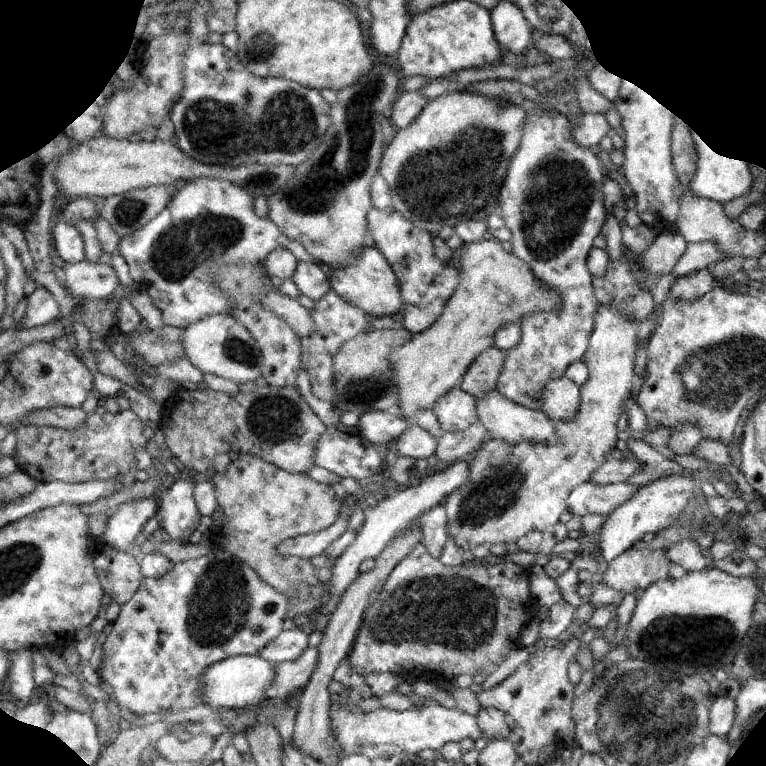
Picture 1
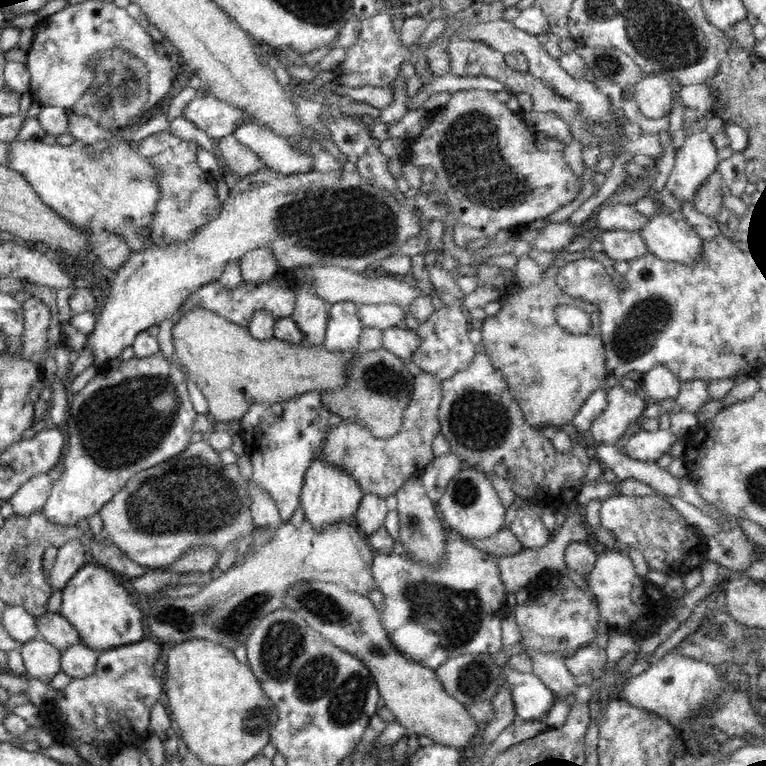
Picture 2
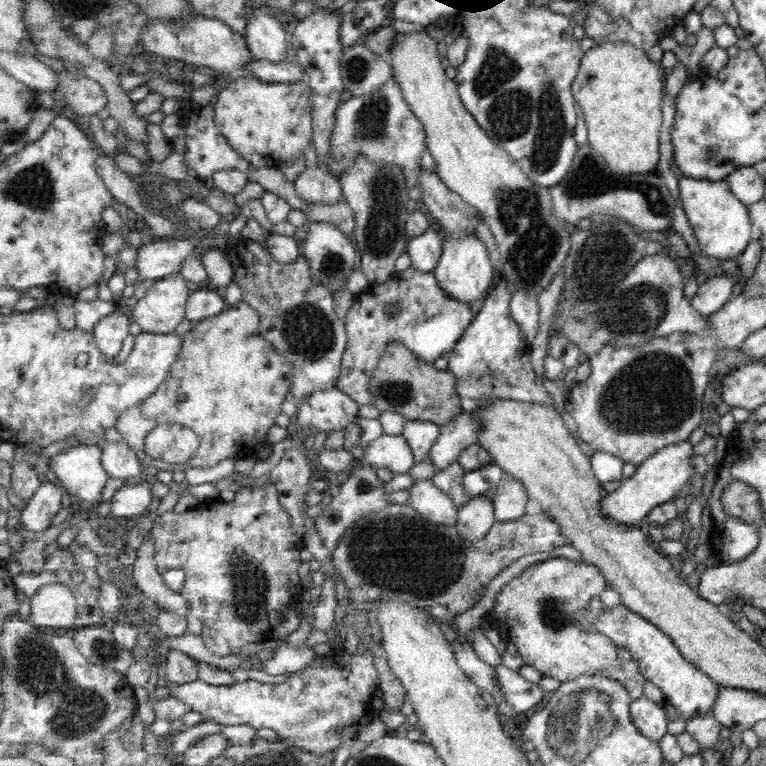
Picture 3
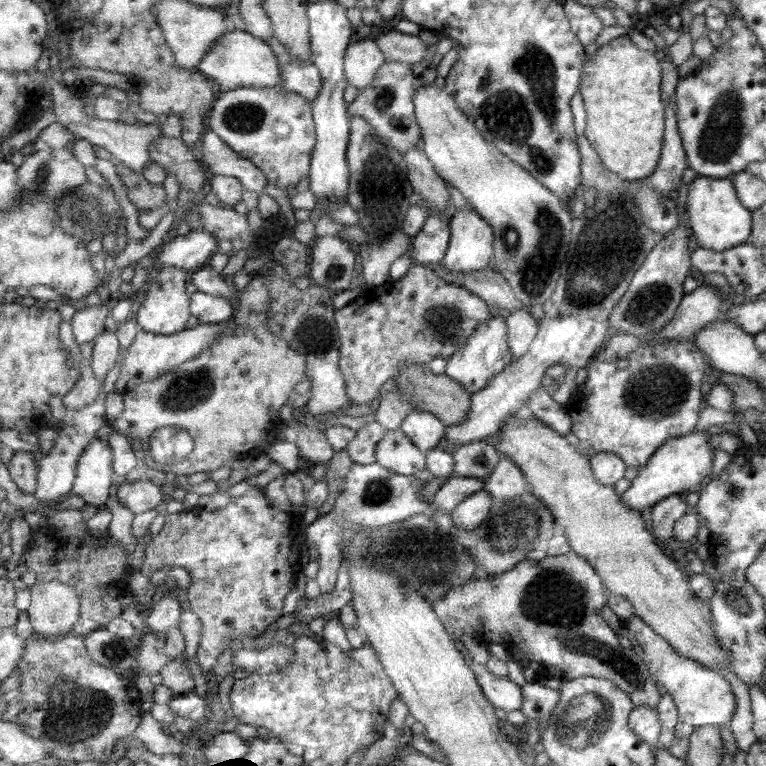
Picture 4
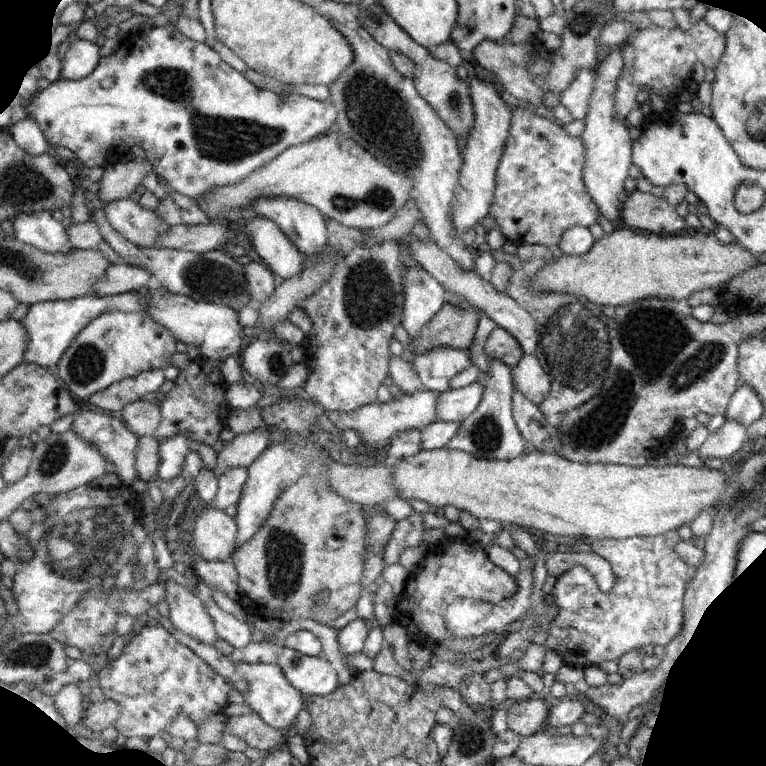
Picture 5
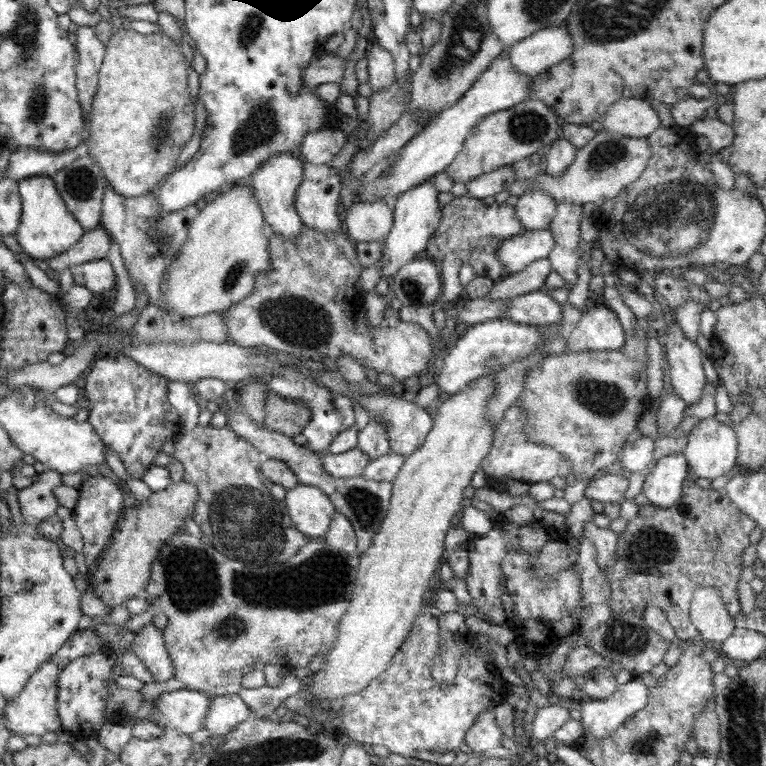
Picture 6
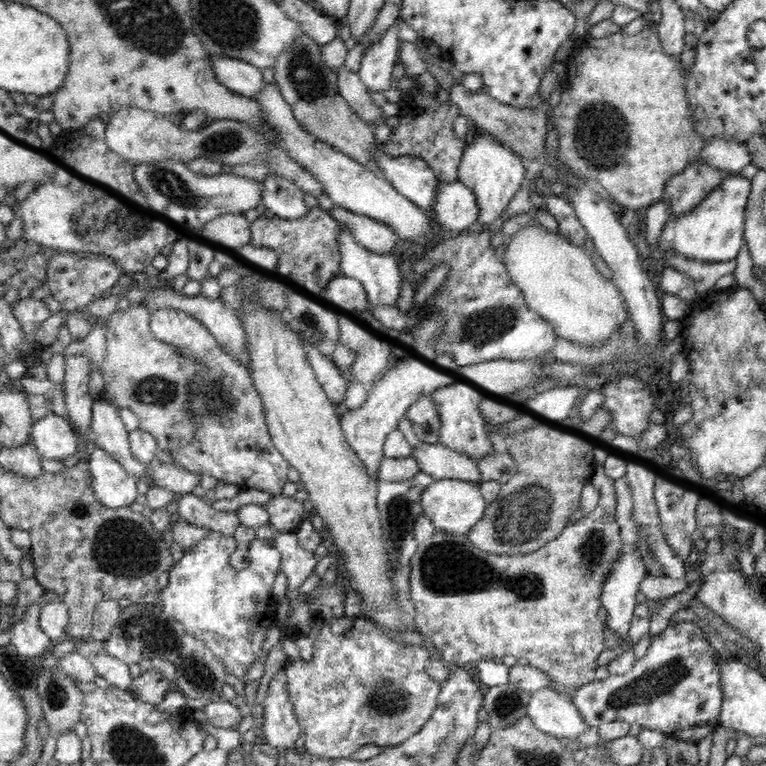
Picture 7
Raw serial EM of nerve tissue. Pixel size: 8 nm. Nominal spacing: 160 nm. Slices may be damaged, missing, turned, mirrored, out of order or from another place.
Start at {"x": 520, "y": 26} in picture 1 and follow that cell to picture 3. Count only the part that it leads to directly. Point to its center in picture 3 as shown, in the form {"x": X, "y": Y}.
{"x": 715, "y": 292}

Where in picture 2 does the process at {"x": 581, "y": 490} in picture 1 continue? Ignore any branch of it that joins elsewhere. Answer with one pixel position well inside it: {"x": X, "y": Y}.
{"x": 272, "y": 152}

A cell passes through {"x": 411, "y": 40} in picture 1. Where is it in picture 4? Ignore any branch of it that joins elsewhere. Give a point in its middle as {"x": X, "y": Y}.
{"x": 719, "y": 222}

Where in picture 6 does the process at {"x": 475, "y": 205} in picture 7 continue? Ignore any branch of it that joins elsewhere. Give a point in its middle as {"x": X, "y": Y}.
{"x": 315, "y": 200}

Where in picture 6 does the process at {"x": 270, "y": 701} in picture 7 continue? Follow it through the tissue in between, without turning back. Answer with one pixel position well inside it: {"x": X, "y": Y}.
{"x": 482, "y": 735}

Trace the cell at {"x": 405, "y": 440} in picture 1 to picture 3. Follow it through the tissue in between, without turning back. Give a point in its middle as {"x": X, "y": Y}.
{"x": 393, "y": 453}

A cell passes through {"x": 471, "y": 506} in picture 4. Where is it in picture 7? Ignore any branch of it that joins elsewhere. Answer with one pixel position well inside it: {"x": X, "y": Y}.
{"x": 457, "y": 507}

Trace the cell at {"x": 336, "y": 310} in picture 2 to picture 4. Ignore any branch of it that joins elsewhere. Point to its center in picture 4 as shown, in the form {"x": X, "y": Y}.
{"x": 426, "y": 431}

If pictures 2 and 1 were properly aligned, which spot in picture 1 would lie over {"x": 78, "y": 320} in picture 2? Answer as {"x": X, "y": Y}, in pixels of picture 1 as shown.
{"x": 657, "y": 234}

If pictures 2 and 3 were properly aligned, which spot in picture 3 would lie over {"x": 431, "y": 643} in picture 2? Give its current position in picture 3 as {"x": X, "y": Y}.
{"x": 393, "y": 119}

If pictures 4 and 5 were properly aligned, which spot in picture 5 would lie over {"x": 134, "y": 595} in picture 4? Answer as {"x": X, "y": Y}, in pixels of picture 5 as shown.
{"x": 431, "y": 706}

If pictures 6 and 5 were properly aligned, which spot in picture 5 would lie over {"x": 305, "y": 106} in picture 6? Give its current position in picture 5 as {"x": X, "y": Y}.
{"x": 189, "y": 171}

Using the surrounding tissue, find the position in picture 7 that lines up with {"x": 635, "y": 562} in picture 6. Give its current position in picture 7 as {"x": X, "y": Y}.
{"x": 133, "y": 556}

